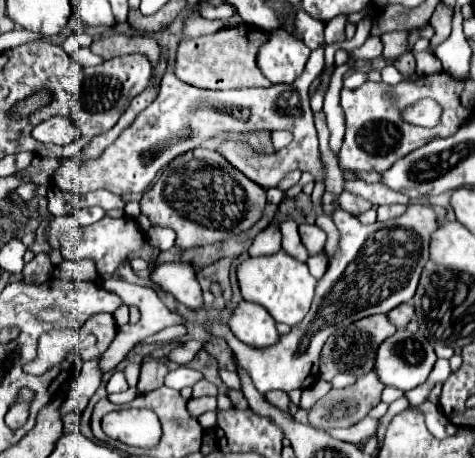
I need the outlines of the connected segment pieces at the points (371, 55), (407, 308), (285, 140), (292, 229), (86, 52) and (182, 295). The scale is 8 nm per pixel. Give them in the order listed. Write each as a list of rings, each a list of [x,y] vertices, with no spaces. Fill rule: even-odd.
[[[369,36],[362,47],[349,52],[349,55],[353,57],[354,60],[375,60],[375,58],[381,56],[380,37]]]
[[[409,302],[397,306],[393,312],[389,312],[389,320],[397,326],[397,328],[405,328],[409,324],[409,320],[415,316],[415,310]]]
[[[277,130],[277,132],[273,132],[273,146],[275,146],[275,150],[285,148],[285,146],[291,142],[291,138],[293,138],[293,134],[287,132],[287,130]]]
[[[285,222],[281,224],[281,234],[283,234],[283,250],[297,258],[299,262],[307,262],[309,258],[309,252],[307,248],[303,246],[301,238],[299,238],[299,232],[297,232],[297,224],[295,222]]]
[[[79,48],[79,50],[73,54],[73,58],[75,58],[75,62],[77,62],[79,66],[99,66],[99,64],[105,62],[105,58],[93,54],[89,48]]]
[[[165,262],[157,264],[151,270],[151,276],[155,284],[159,284],[165,292],[175,296],[187,308],[203,306],[203,292],[195,280],[195,272],[191,266],[179,262]]]

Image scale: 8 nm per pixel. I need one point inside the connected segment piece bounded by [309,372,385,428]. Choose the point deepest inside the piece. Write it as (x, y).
(344, 407)

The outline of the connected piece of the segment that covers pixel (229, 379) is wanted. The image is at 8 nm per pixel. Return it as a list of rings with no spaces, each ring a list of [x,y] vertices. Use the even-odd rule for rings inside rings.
[[[221,370],[219,376],[221,376],[221,380],[227,384],[227,388],[231,388],[231,390],[235,390],[235,392],[241,392],[241,380],[239,380],[239,376],[237,376],[235,372]]]

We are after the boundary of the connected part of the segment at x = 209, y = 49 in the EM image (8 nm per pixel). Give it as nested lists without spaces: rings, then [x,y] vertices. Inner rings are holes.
[[[241,24],[237,28],[227,28],[193,40],[183,40],[177,50],[175,74],[179,80],[187,84],[207,90],[231,90],[231,88],[249,88],[249,86],[269,88],[271,82],[261,74],[261,70],[255,64],[257,48],[263,44],[265,38],[267,36],[263,30],[249,24]]]

